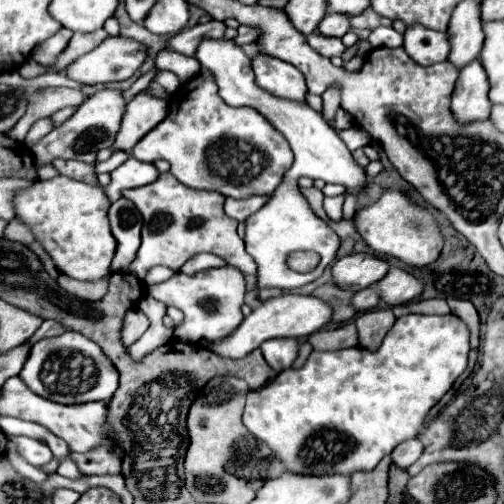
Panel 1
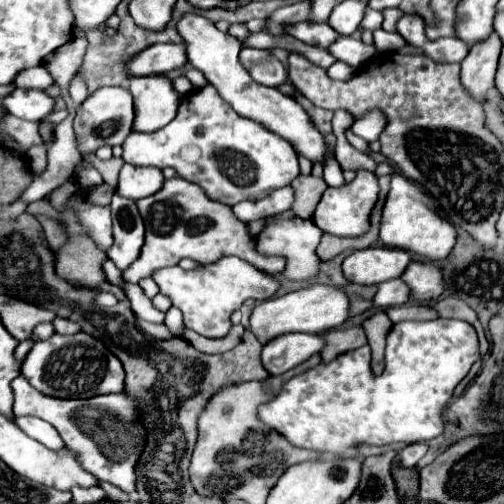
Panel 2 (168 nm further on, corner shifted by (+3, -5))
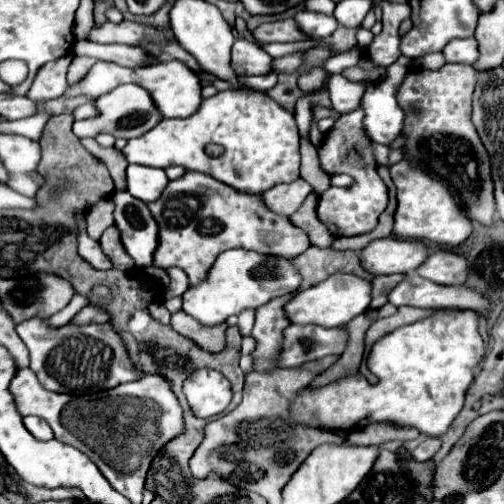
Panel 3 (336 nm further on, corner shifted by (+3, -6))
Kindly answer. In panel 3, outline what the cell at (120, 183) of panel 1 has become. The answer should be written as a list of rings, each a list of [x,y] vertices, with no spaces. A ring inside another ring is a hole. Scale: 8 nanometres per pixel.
[[[129,164],[127,168],[129,192],[143,202],[157,200],[157,196],[161,196],[161,192],[165,190],[165,184],[169,184],[169,178],[161,168],[149,168],[139,164]]]

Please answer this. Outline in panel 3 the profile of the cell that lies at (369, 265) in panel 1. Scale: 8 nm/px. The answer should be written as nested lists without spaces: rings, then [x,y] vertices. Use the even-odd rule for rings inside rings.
[[[377,238],[361,252],[361,264],[373,274],[405,274],[421,266],[429,250],[425,242],[401,238]],[[385,270],[385,272],[377,272]]]

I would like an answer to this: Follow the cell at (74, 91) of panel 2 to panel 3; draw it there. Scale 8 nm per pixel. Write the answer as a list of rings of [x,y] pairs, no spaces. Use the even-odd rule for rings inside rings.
[[[81,56],[81,58],[73,58],[73,62],[71,62],[71,66],[69,66],[69,74],[67,74],[67,80],[69,80],[69,84],[75,84],[75,82],[79,82],[87,72],[89,72],[89,68],[95,64],[97,60],[93,60],[93,58],[89,58],[89,56]]]

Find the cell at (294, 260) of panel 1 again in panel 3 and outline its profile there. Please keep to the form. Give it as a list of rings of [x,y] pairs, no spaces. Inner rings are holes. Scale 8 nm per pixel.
[[[185,172],[179,180],[169,182],[163,194],[147,206],[159,224],[155,264],[159,268],[183,268],[191,286],[203,282],[215,258],[229,248],[247,248],[293,260],[311,246],[305,232],[291,224],[289,216],[269,212],[269,208],[261,204],[261,196],[237,192],[235,188],[229,188],[227,184],[221,184],[219,180],[213,180],[213,176],[201,172]]]

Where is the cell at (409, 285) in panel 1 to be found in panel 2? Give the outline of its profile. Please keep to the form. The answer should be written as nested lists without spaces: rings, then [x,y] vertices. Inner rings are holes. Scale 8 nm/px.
[[[411,263],[401,275],[401,281],[405,281],[411,299],[417,303],[437,299],[443,293],[441,271],[429,263]]]

